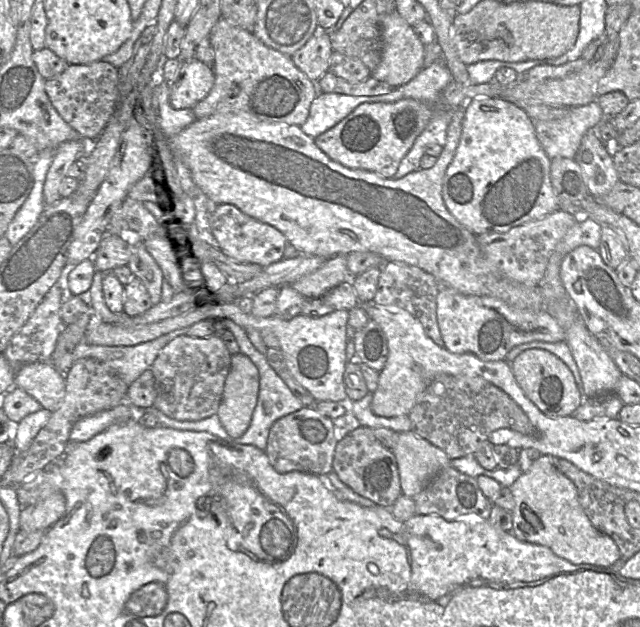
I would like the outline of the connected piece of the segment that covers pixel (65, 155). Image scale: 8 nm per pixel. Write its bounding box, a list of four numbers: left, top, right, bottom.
[43,139,94,206]

